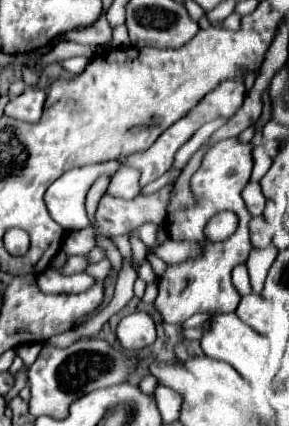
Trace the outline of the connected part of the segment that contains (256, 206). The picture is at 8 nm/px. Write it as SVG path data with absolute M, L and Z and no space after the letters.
M249 183L243 189L243 199L245 199L247 209L251 211L251 215L261 215L263 213L263 209L265 209L265 197L263 197L263 191L261 191L259 183Z

